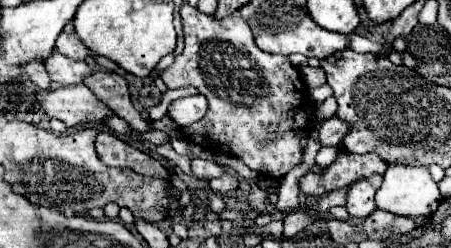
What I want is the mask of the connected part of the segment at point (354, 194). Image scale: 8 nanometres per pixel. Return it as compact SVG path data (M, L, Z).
M369 175L359 179L347 187L347 203L345 209L351 217L367 217L375 209L375 191L379 189L383 175Z

